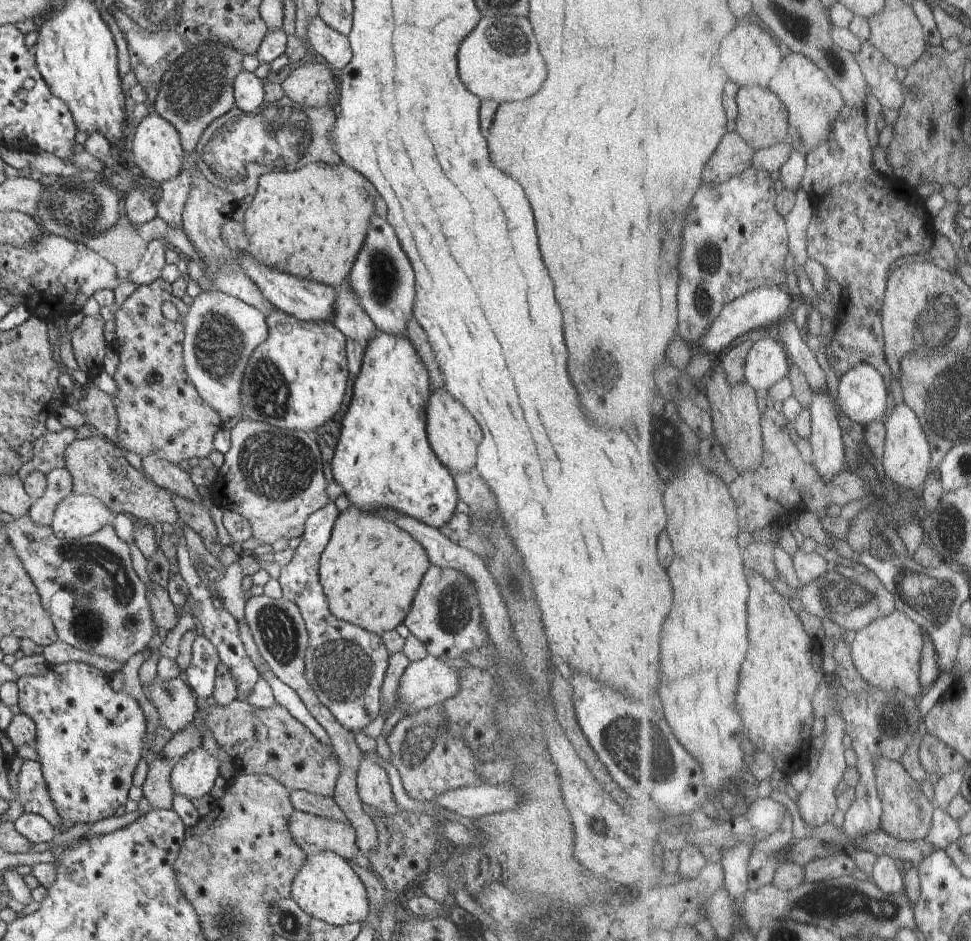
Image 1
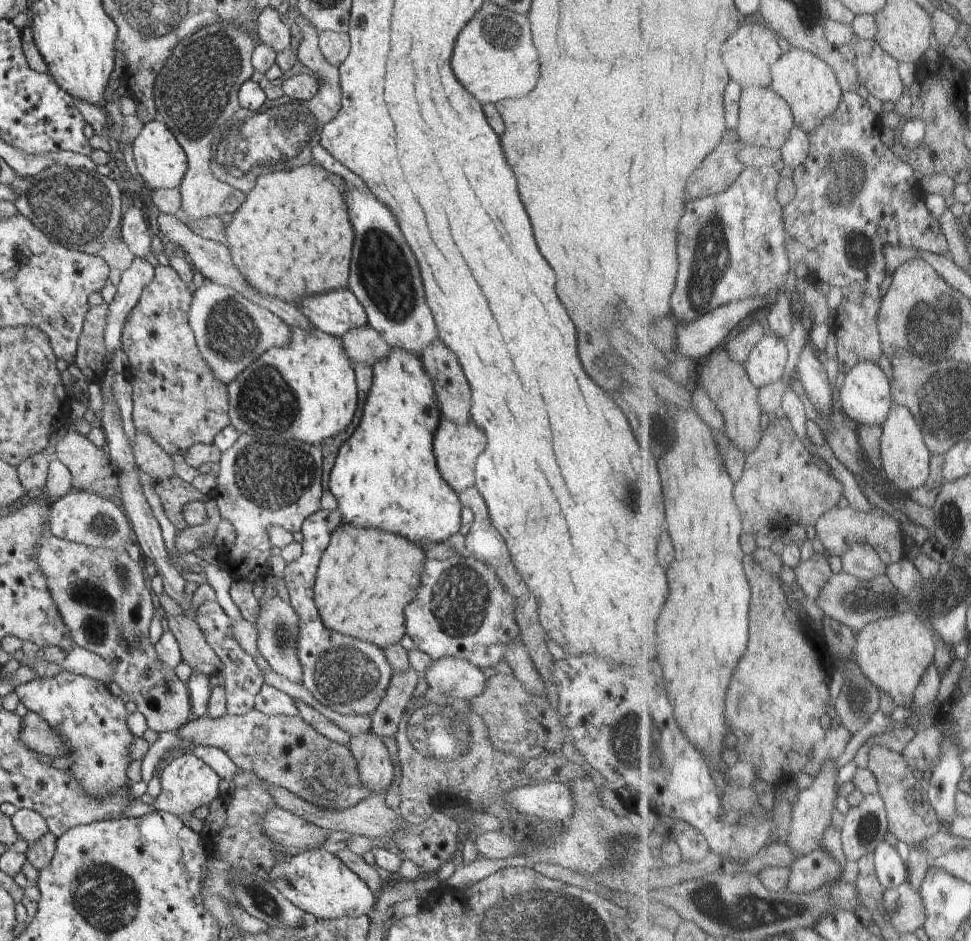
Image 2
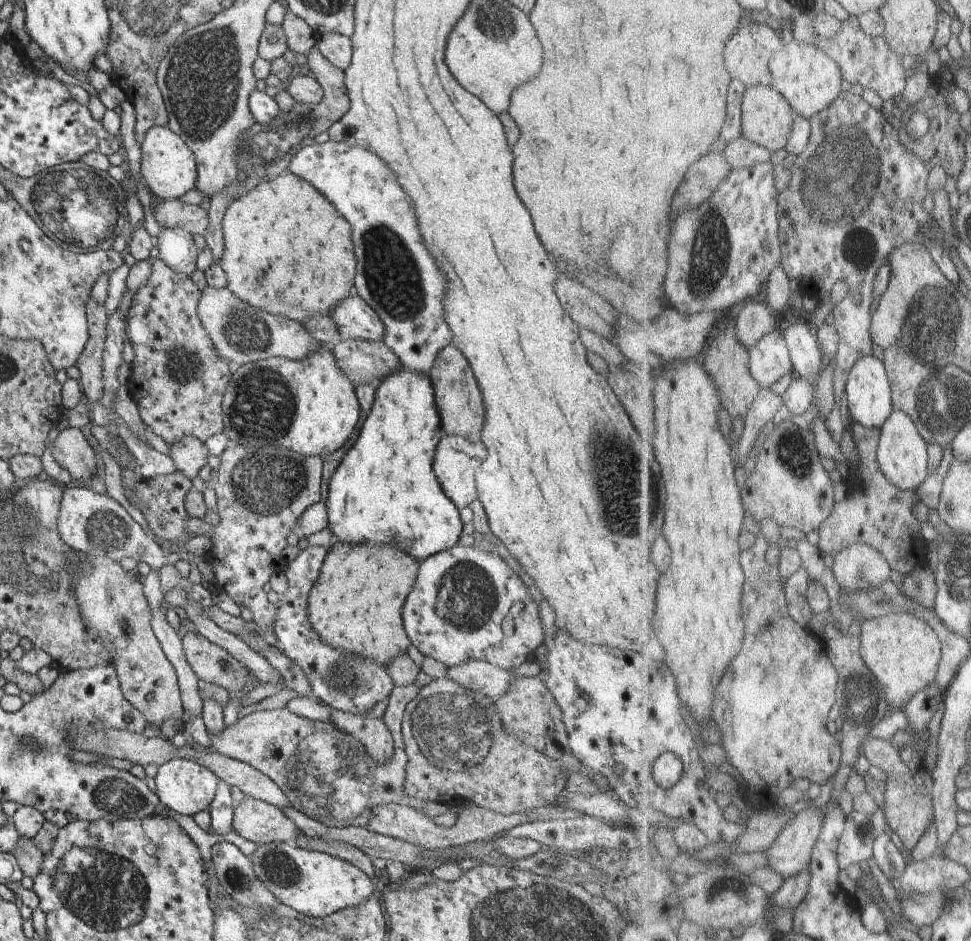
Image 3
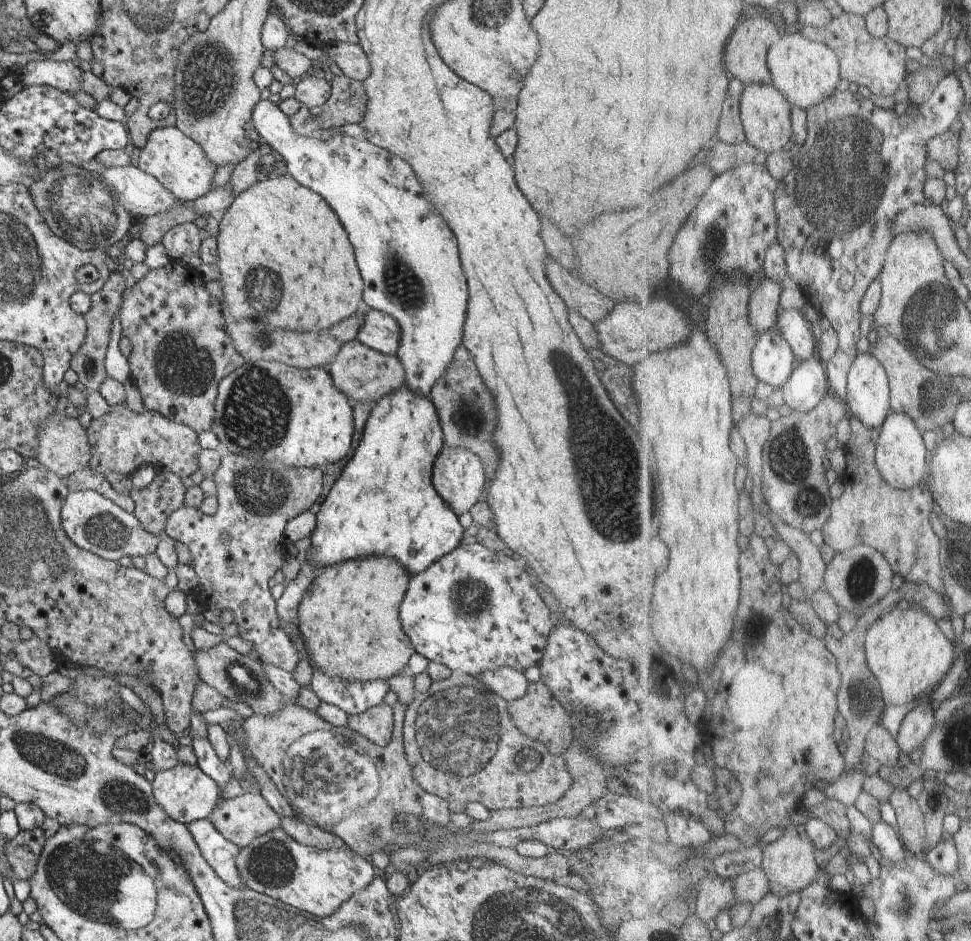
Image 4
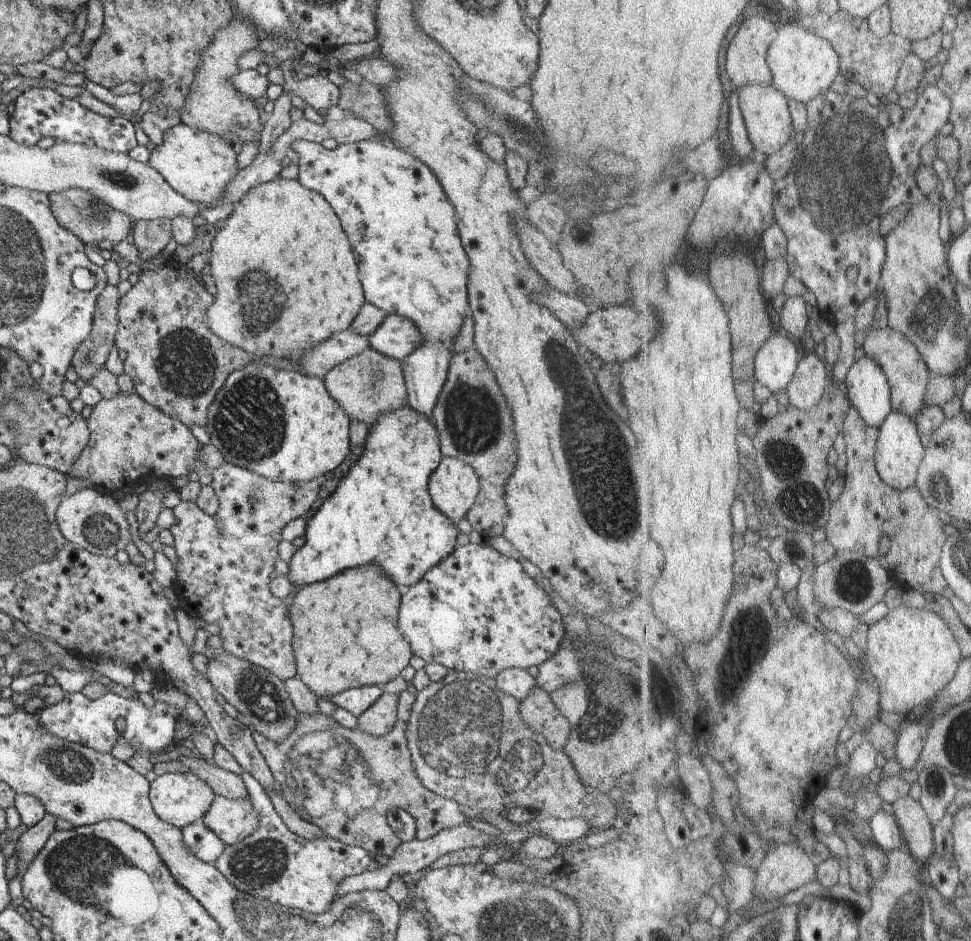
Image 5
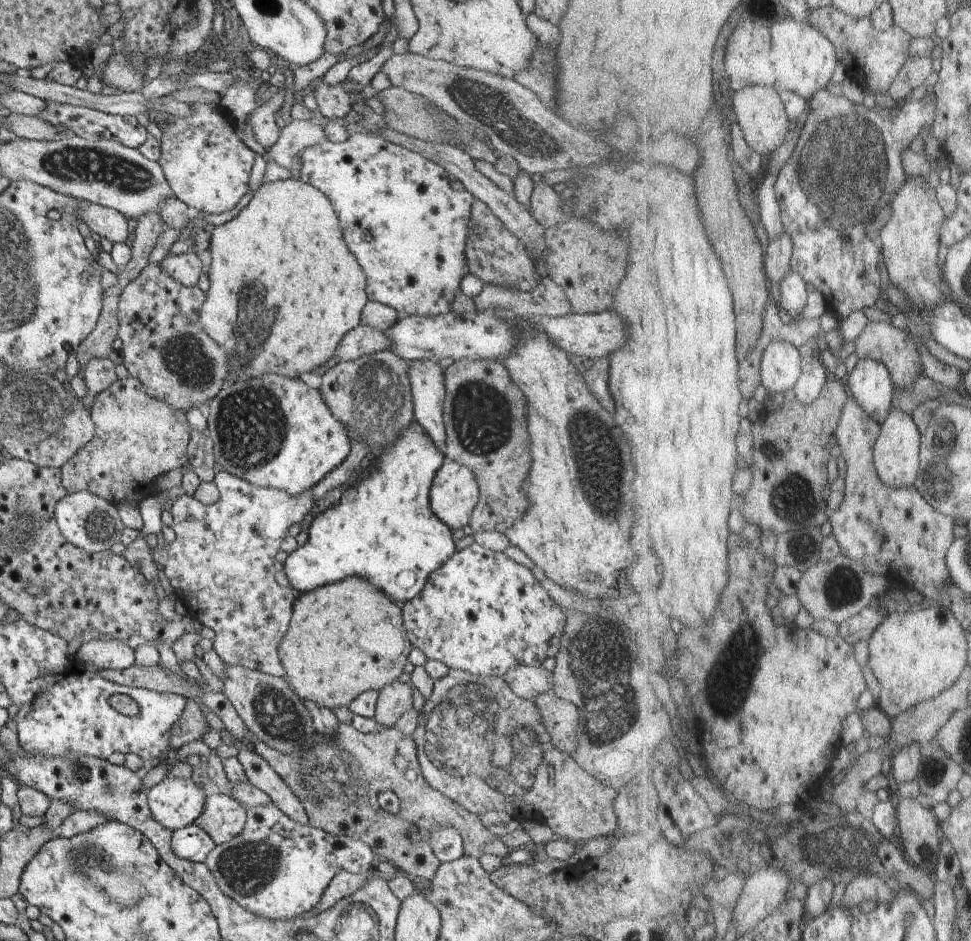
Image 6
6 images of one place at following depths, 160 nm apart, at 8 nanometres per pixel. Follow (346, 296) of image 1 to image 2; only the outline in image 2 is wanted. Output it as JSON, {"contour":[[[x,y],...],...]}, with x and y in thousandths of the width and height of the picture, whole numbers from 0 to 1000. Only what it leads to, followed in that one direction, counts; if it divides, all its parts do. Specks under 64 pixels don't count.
{"contour":[[[381,345],[364,349],[353,355],[353,367],[363,386],[381,389],[402,374],[403,369]]]}

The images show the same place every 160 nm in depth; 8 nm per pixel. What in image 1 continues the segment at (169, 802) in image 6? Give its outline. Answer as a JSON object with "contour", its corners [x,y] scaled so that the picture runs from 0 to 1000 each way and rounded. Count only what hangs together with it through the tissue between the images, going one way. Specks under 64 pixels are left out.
{"contour":[[[209,793],[194,798],[176,820],[178,842],[205,849],[216,844],[227,821],[226,808]]]}

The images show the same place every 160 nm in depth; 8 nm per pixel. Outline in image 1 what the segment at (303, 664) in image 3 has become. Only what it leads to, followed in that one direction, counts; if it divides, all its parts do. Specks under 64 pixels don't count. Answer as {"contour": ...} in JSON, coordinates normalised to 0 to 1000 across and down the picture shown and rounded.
{"contour":[[[340,533],[315,552],[309,578],[298,599],[290,601],[287,620],[291,634],[308,644],[314,659],[318,674],[314,691],[314,717],[320,732],[346,765],[366,781],[393,757],[392,731],[402,694],[391,675],[350,659],[340,650],[339,638],[329,617],[329,595],[340,576],[343,557],[349,545],[344,533]]]}

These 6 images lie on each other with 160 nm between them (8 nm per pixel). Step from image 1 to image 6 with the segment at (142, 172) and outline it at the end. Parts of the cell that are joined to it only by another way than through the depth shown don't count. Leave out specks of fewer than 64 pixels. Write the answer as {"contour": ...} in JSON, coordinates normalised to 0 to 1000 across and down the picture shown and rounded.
{"contour":[[[202,109],[200,119],[193,125],[180,124],[167,136],[166,165],[162,173],[167,177],[169,189],[173,192],[179,208],[192,219],[210,224],[212,227],[229,227],[239,223],[254,206],[255,189],[262,174],[262,160],[258,160],[245,147],[237,125],[229,121],[222,111]]]}

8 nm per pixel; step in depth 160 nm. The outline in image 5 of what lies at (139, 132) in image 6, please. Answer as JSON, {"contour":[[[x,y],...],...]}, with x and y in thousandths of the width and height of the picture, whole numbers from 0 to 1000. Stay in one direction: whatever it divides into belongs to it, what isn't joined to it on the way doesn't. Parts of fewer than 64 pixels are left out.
{"contour":[[[46,92],[26,95],[15,106],[14,120],[9,125],[10,139],[7,142],[19,153],[37,154],[43,147],[56,147],[58,150],[82,152],[115,162],[131,163],[140,154],[138,128],[128,124],[107,124],[82,112],[80,105],[71,105],[60,97]]]}

